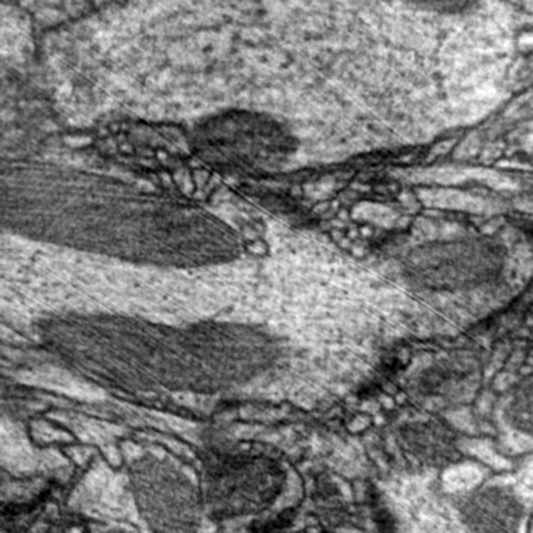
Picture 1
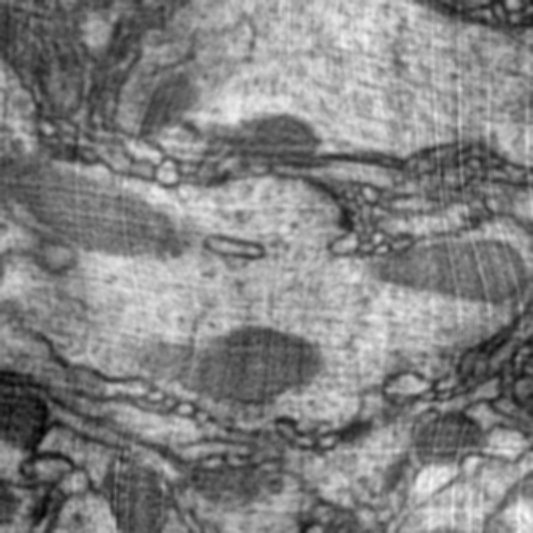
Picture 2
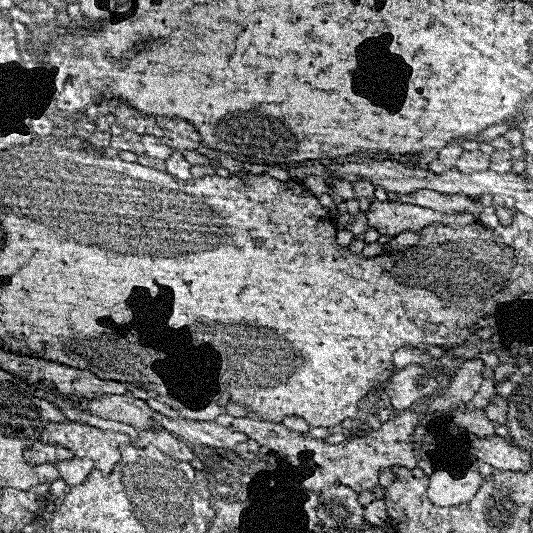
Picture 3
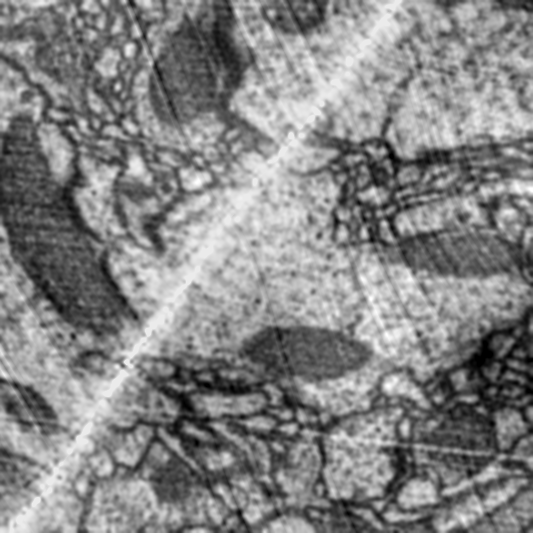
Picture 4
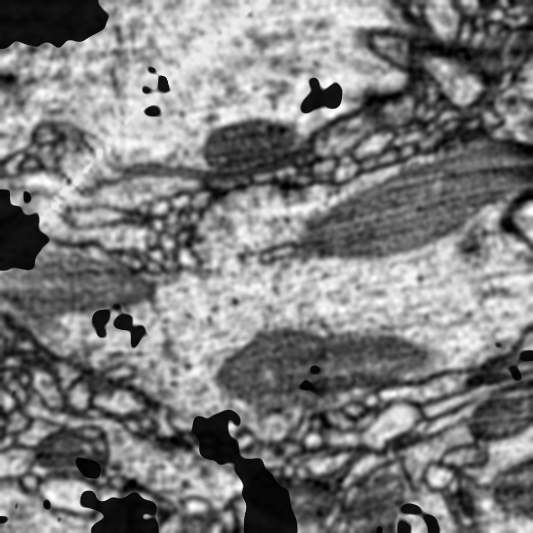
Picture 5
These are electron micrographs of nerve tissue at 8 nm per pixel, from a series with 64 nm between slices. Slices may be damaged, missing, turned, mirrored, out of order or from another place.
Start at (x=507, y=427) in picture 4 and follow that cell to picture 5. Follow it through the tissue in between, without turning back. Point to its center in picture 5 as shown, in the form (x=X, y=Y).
(x=38, y=431)

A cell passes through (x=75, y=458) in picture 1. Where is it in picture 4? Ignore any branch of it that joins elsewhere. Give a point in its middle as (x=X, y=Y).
(x=103, y=466)

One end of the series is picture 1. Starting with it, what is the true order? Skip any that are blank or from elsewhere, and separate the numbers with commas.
1, 3, 5, 2, 4

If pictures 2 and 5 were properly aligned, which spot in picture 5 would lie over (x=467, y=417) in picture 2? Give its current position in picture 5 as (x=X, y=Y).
(x=47, y=436)

